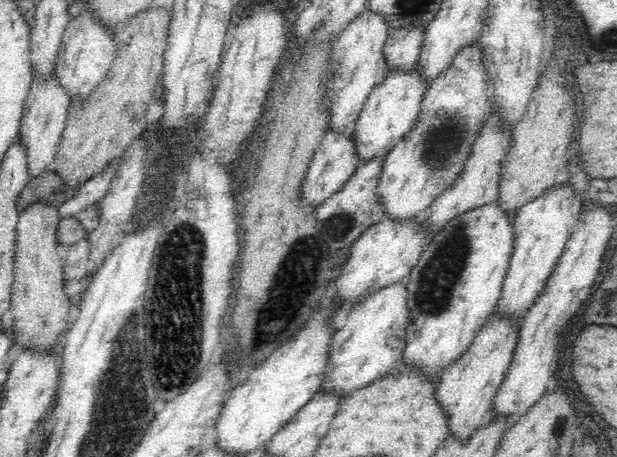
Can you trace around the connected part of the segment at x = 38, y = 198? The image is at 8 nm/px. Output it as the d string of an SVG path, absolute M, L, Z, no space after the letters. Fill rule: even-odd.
M54 169L38 176L36 180L29 181L18 198L18 209L21 211L34 206L34 204L52 204L57 208L72 200L80 190L79 186L67 186L64 177Z

